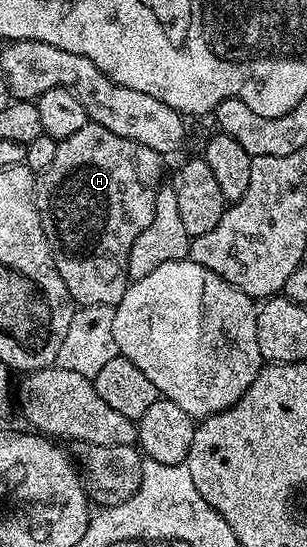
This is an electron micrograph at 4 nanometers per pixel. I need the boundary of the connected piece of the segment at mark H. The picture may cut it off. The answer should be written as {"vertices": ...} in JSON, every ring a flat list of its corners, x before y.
{"vertices":[[88,122,81,126,81,130,77,130,77,134,69,134,69,138,59,141,53,162,49,162,46,170,38,173,35,201,41,226,51,247,57,274,61,274,61,282,65,282,76,305,114,306,121,302,129,283,129,250,133,250,137,234,141,234,141,230,153,222,157,194,165,184,163,160,164,153,149,150,149,146,141,146,141,142,121,138,121,134,105,130,105,126]]}

